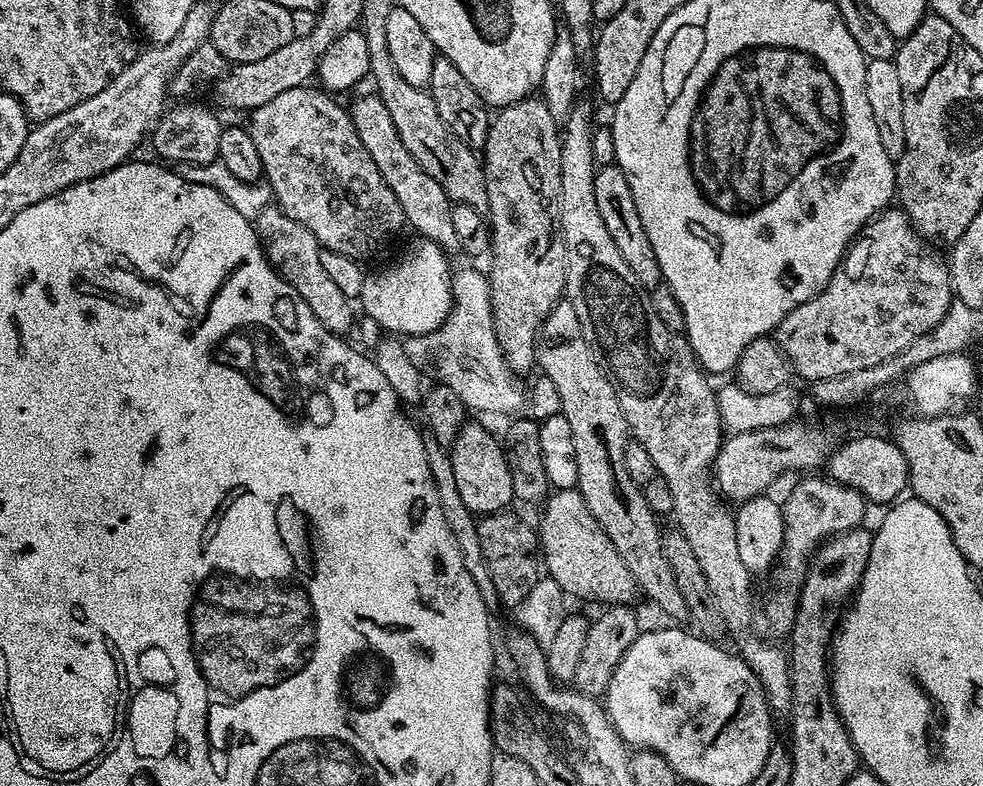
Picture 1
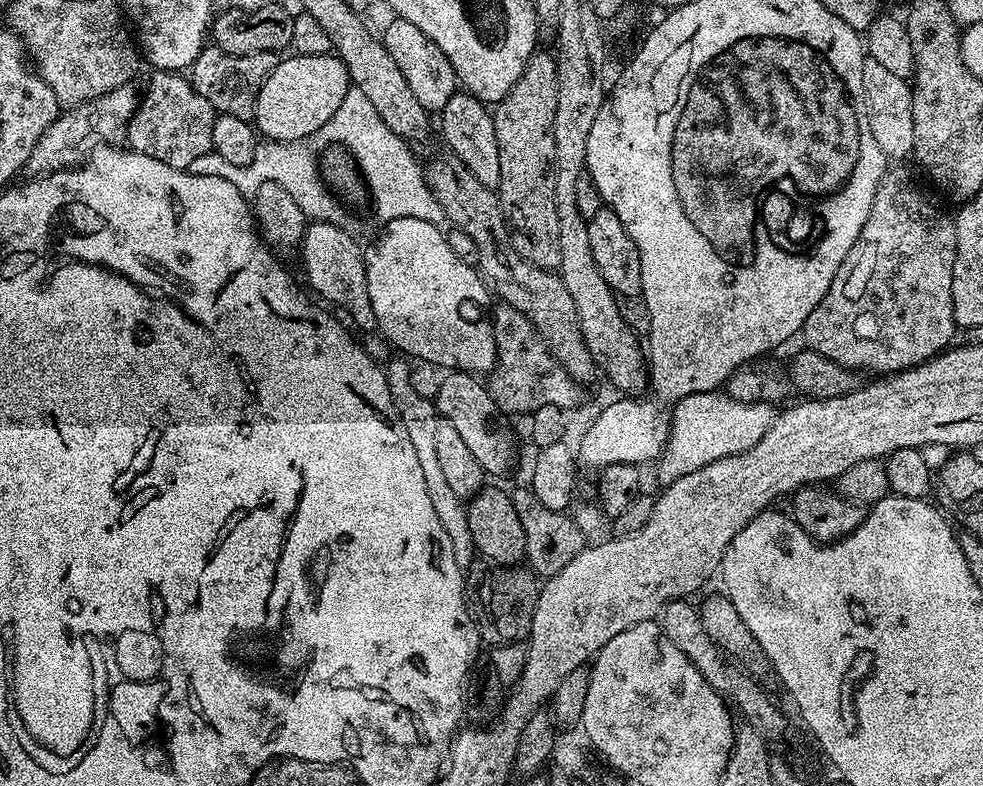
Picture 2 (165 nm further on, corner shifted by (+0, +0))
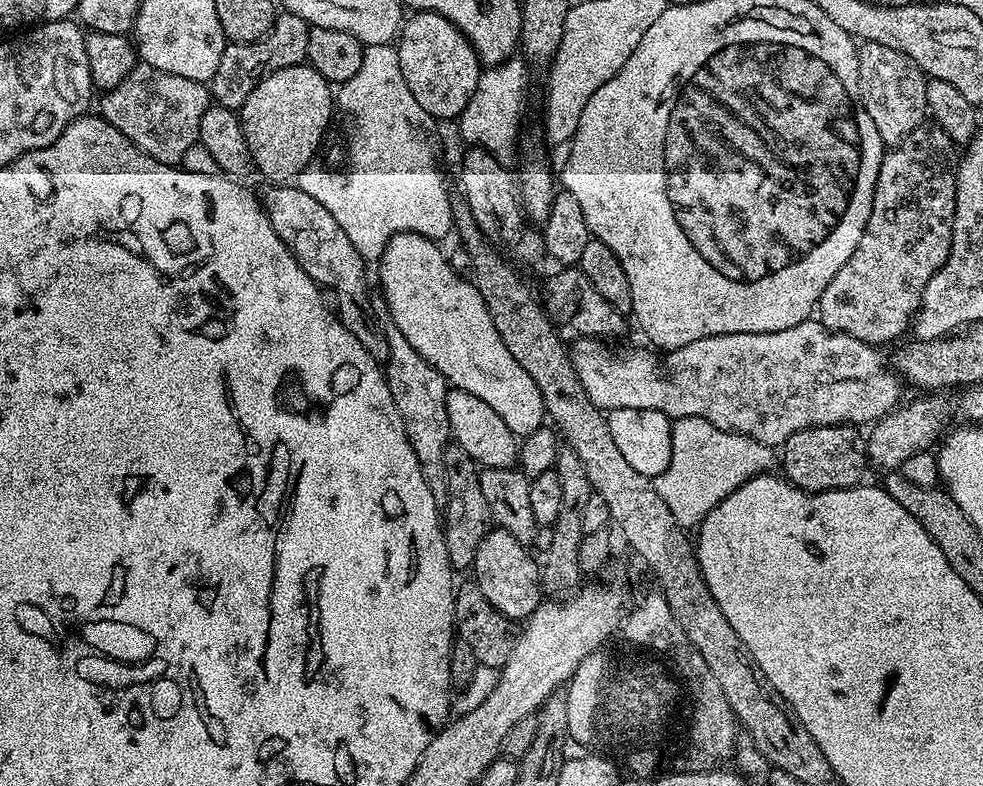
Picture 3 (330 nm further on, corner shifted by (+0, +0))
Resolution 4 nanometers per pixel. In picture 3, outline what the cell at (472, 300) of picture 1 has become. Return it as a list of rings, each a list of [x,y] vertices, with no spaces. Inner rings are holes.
[[[809,318],[798,322],[798,326],[790,326],[786,330],[774,330],[773,332],[743,332],[742,334],[726,334],[725,336],[707,336],[698,338],[698,342],[690,342],[681,348],[665,351],[663,355],[659,351],[652,352],[611,352],[603,339],[580,338],[576,345],[571,345],[570,355],[572,365],[582,382],[582,390],[594,402],[594,406],[605,413],[614,410],[658,410],[663,416],[672,420],[678,418],[706,418],[714,426],[718,426],[727,432],[737,432],[743,436],[754,438],[762,442],[767,448],[776,450],[784,445],[790,438],[790,434],[798,434],[798,430],[806,430],[814,426],[830,426],[831,424],[851,424],[853,426],[871,426],[883,418],[886,413],[901,403],[900,387],[902,381],[895,371],[884,361],[884,356],[879,347],[867,344],[856,338],[850,338],[841,332],[832,332],[819,319]]]

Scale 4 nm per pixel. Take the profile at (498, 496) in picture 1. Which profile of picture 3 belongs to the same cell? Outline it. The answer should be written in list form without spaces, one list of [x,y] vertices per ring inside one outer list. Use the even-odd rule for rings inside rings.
[[[493,527],[482,538],[476,551],[476,557],[471,571],[476,572],[474,582],[486,594],[486,602],[494,606],[494,610],[501,612],[507,620],[523,622],[529,614],[542,603],[542,589],[540,587],[540,564],[528,553],[529,549],[514,534],[504,528]]]

